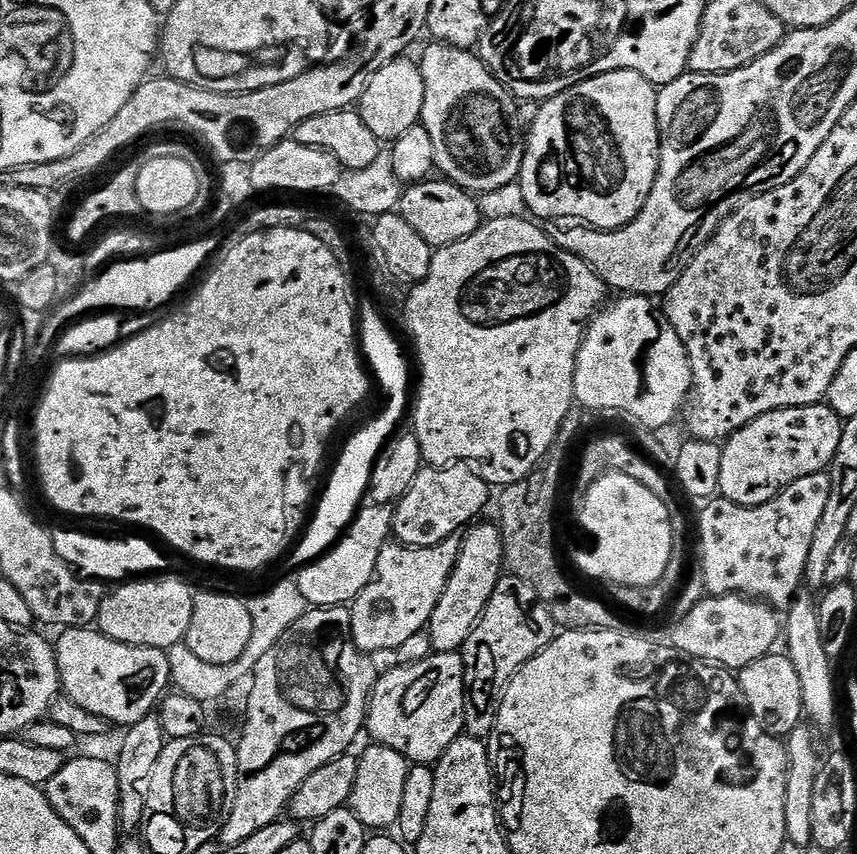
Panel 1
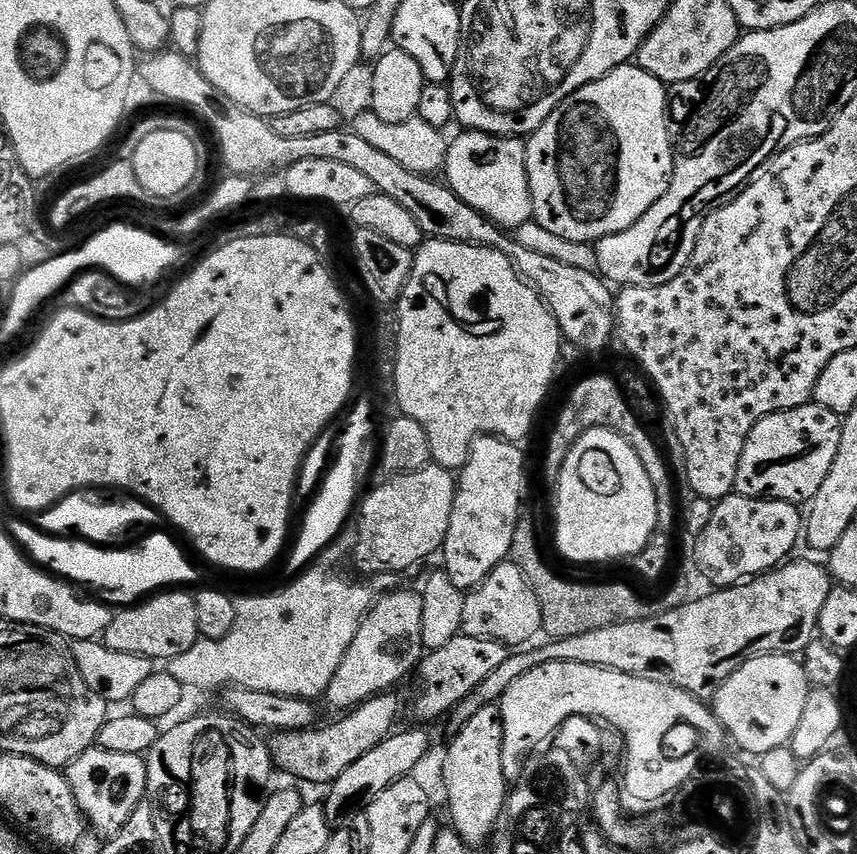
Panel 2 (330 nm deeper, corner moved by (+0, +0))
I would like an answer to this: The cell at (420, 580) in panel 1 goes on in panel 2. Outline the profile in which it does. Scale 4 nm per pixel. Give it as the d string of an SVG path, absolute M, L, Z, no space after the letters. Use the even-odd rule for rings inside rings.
M404 591L381 595L358 626L342 666L334 670L334 678L330 678L330 686L323 695L330 707L337 708L337 713L347 713L382 692L395 689L403 676L417 671L426 652L422 642L422 598L419 591Z

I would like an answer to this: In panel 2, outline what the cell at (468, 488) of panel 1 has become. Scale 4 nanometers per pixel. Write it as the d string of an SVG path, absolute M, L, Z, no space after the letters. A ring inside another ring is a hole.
M431 463L417 472L407 472L385 481L364 501L359 501L360 525L354 534L354 563L367 574L404 574L407 568L443 549L446 530L450 530L450 514L454 510L457 477L449 469Z

